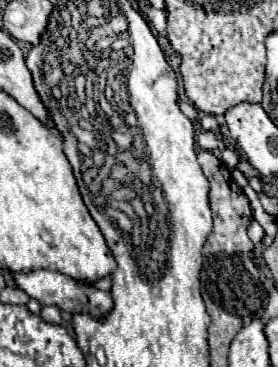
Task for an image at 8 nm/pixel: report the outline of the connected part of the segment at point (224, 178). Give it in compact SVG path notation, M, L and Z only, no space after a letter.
M199 151L197 153L199 165L205 173L205 177L209 179L209 207L213 211L213 233L209 235L205 247L203 247L203 255L211 255L211 253L249 253L253 249L251 239L247 237L247 225L251 223L251 207L247 197L243 195L243 191L237 187L237 183L231 179L229 169L211 153L211 151Z

